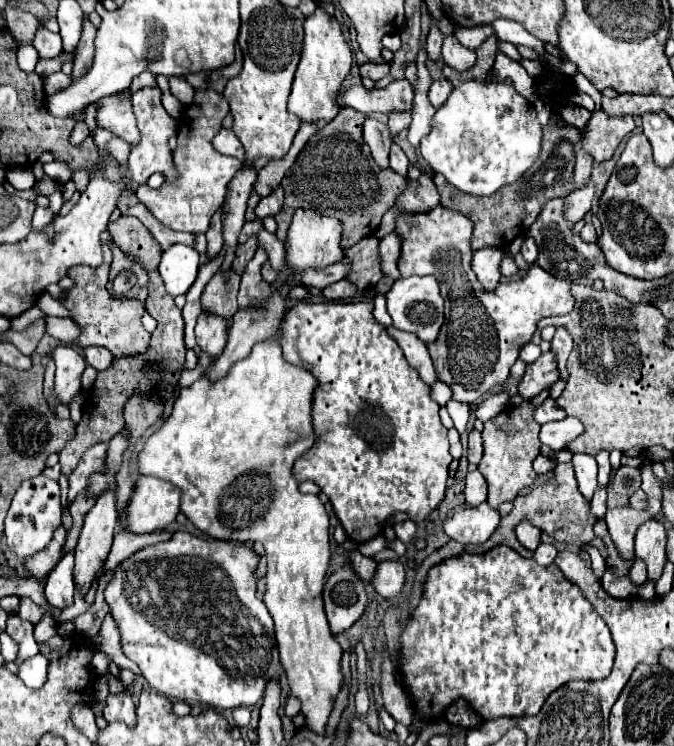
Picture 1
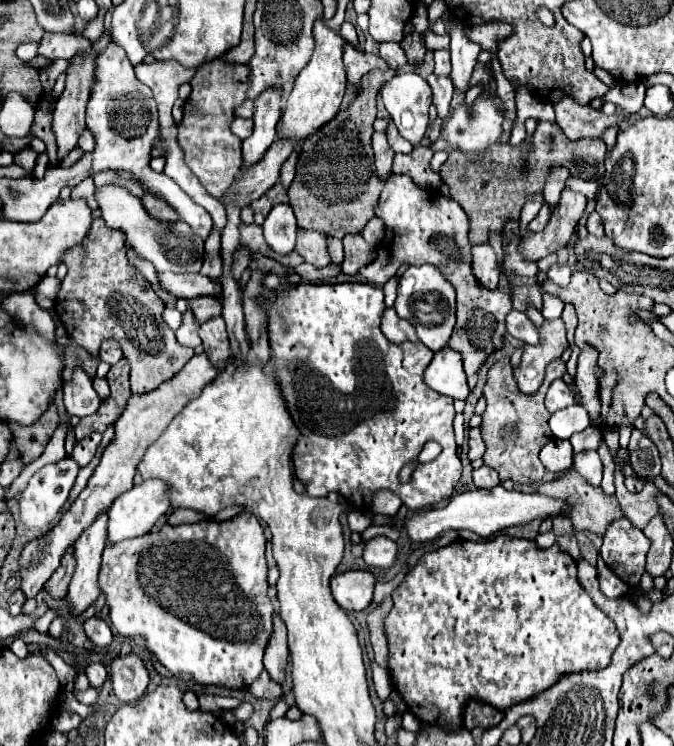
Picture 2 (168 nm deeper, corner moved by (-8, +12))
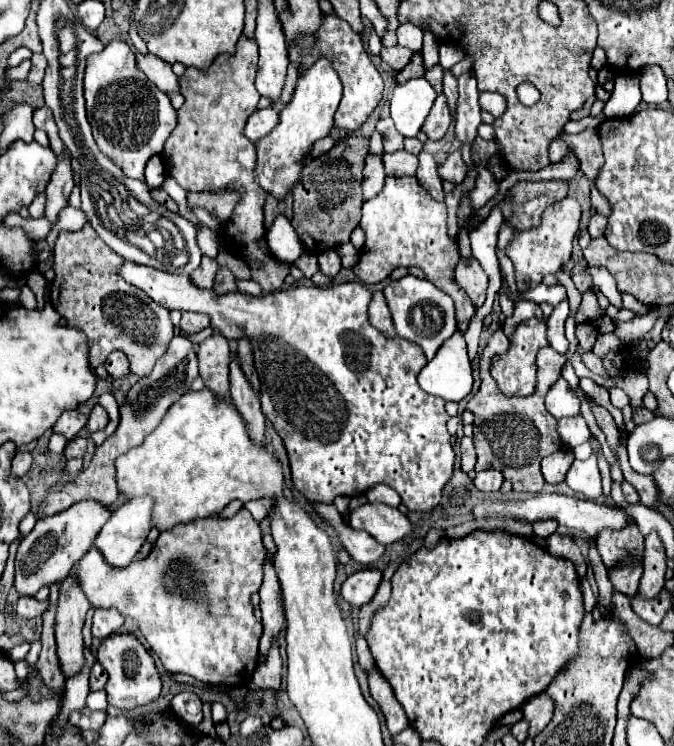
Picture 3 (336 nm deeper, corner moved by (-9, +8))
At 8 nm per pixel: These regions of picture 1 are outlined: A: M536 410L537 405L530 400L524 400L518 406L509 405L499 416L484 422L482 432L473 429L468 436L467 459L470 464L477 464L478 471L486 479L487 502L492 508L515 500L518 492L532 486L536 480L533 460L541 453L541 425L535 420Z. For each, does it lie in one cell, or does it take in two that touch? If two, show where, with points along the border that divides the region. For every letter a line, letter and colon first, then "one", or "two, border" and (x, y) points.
A: two, border (481, 432), (482, 455), (477, 465)

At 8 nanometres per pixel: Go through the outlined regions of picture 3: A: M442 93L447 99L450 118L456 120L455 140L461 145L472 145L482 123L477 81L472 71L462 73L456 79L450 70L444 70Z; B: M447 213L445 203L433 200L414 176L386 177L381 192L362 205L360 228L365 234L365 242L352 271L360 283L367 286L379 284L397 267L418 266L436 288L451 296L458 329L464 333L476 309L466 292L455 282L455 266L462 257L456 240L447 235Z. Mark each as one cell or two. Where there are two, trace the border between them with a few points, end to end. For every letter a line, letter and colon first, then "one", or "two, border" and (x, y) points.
A: two, border (457, 79), (458, 97), (454, 118)
B: one

